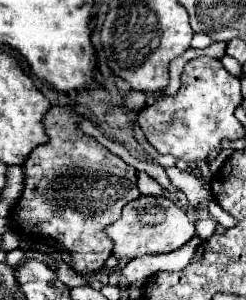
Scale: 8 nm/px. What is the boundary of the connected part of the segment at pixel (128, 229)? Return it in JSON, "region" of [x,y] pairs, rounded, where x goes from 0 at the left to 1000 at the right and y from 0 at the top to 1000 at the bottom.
{"region":[[[577,650],[561,670],[537,670],[496,697],[496,723],[463,750],[431,757],[431,777],[463,803],[455,850],[472,850],[480,863],[496,857],[545,863],[569,850],[642,850],[732,830],[797,783],[797,757],[756,723],[756,710],[691,663]]]}

